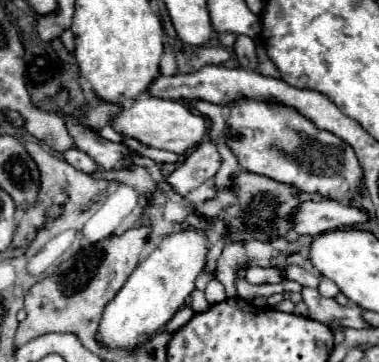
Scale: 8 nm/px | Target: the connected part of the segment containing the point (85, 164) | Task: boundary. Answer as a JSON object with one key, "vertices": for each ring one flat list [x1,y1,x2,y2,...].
{"vertices":[[67,149,67,151,63,153,63,157,65,157,73,167,77,167,77,169,81,169,81,171,93,173,93,171,97,169,97,163,95,163,89,155,85,155,83,151,79,151,79,149]]}

